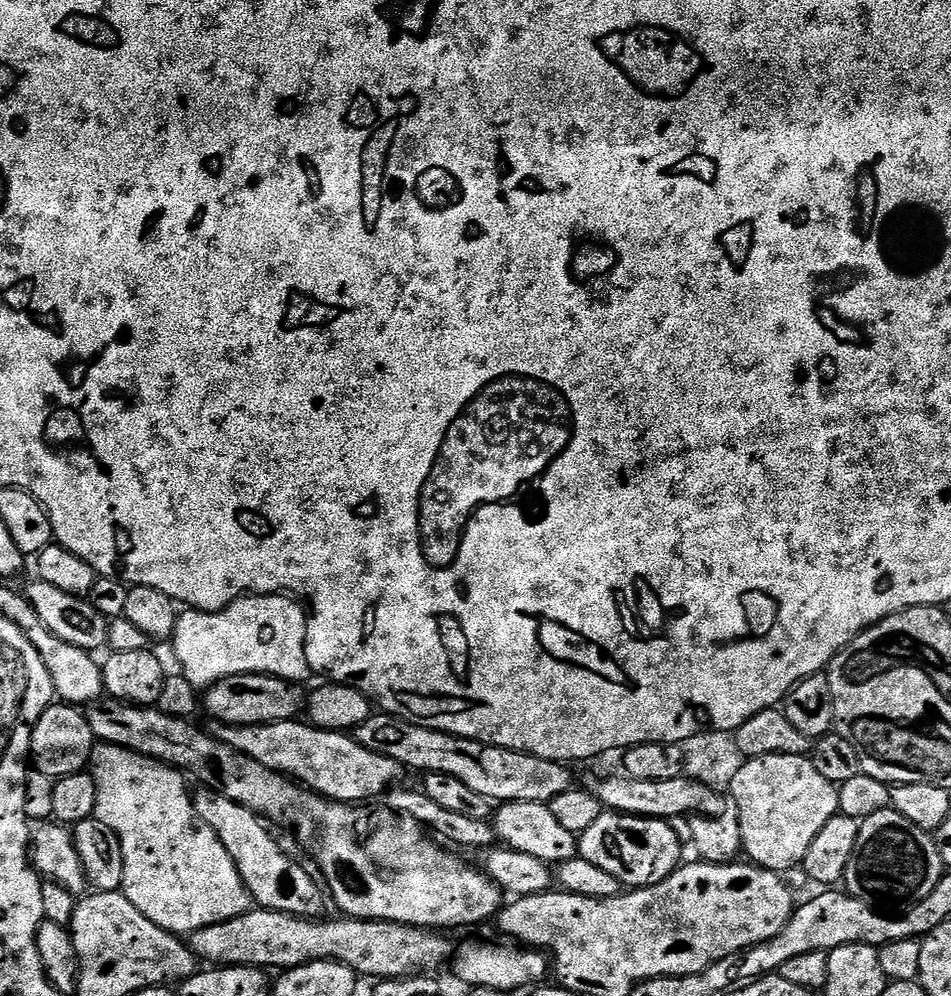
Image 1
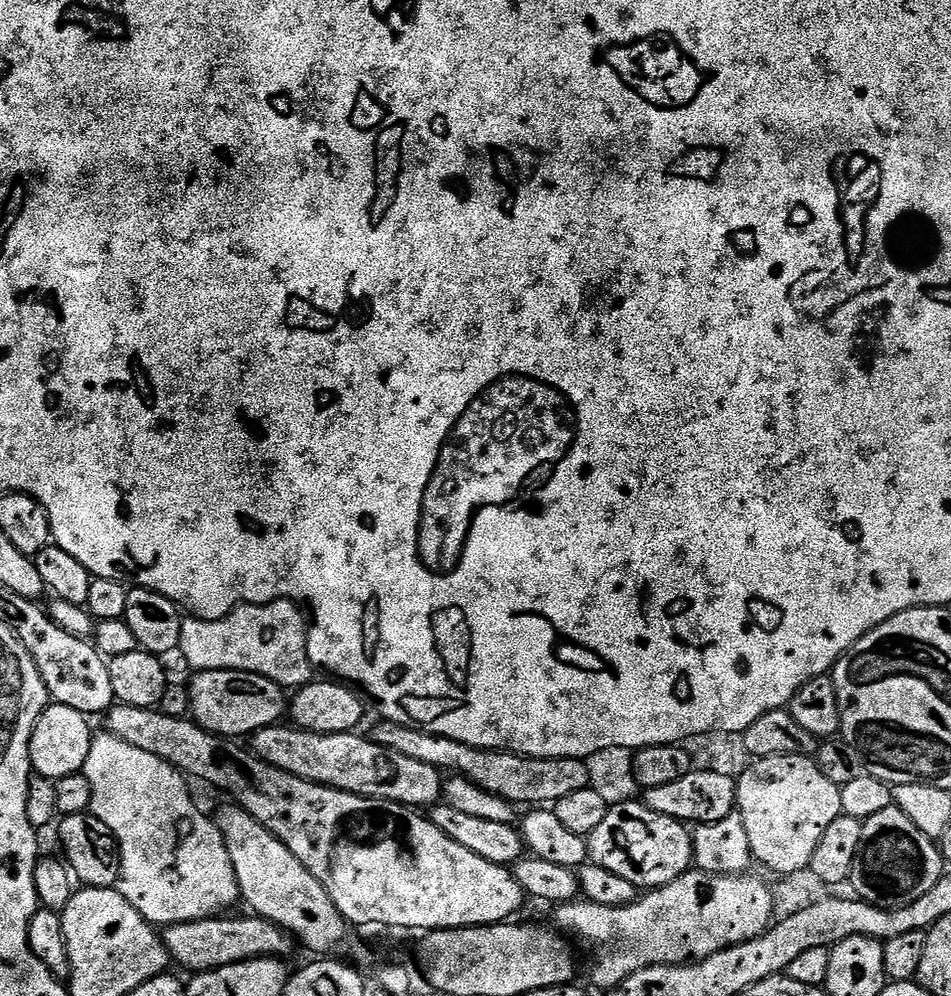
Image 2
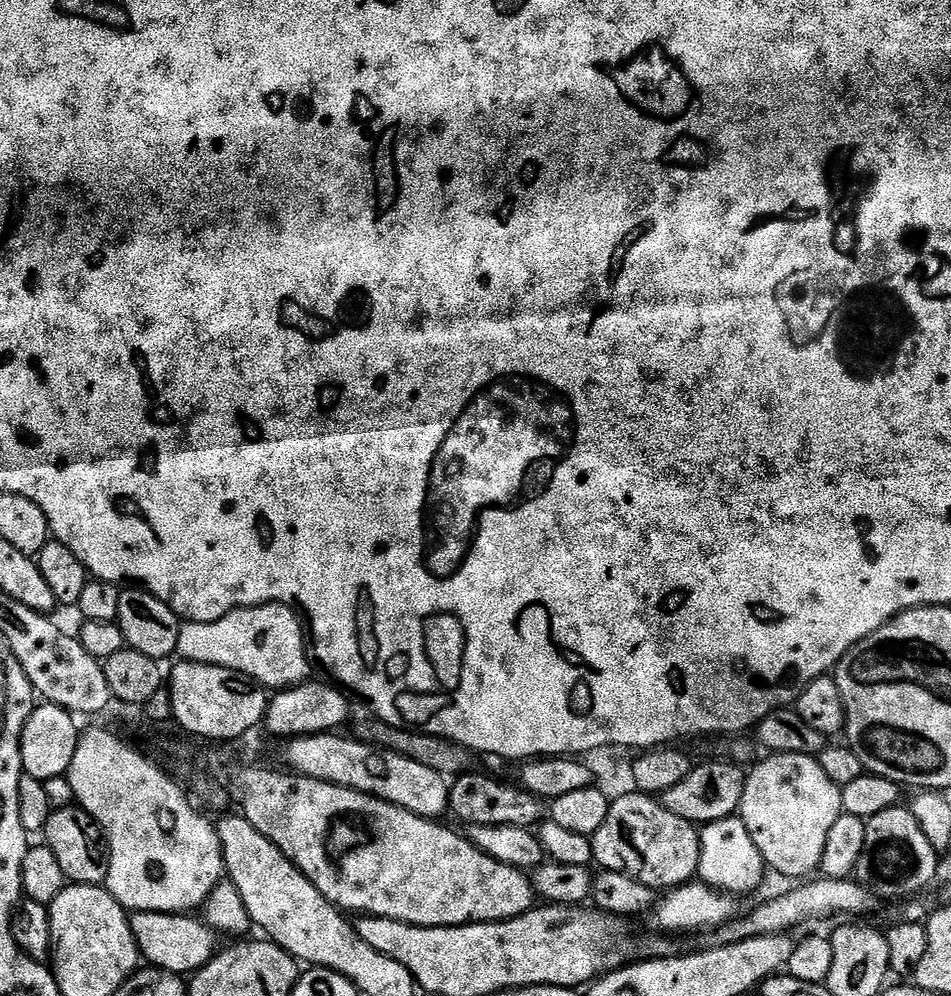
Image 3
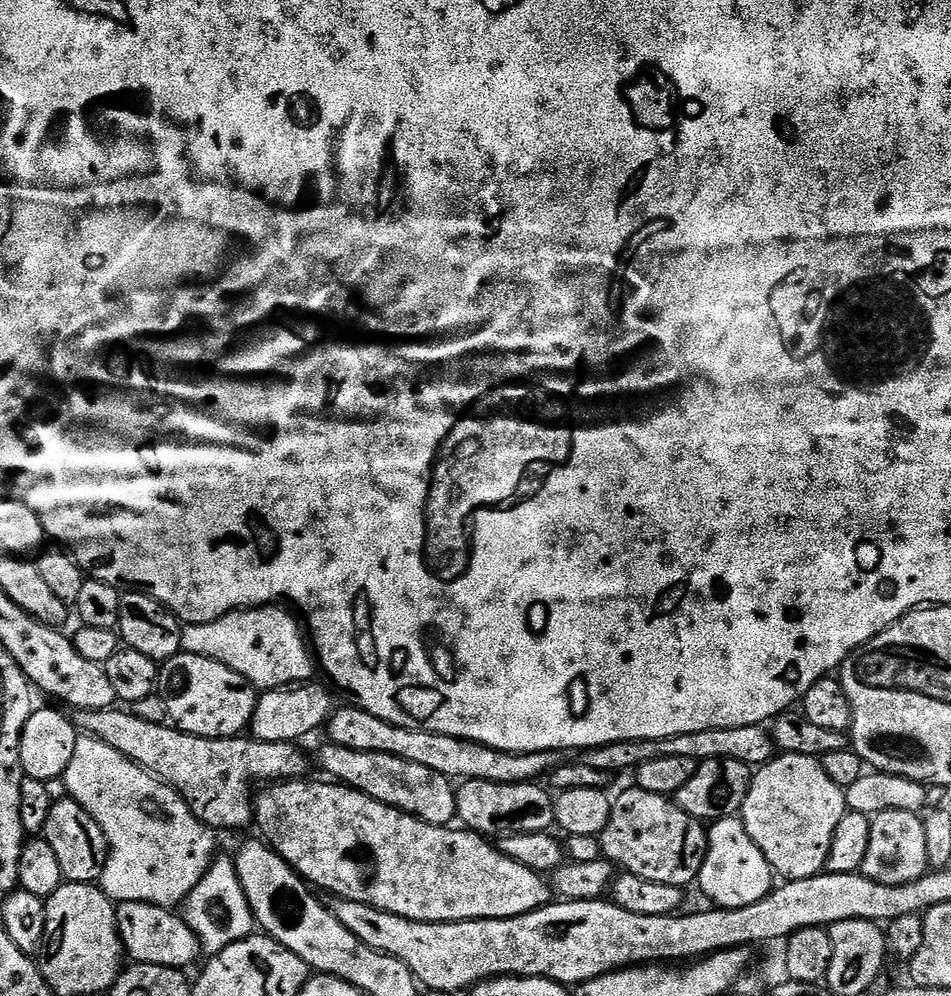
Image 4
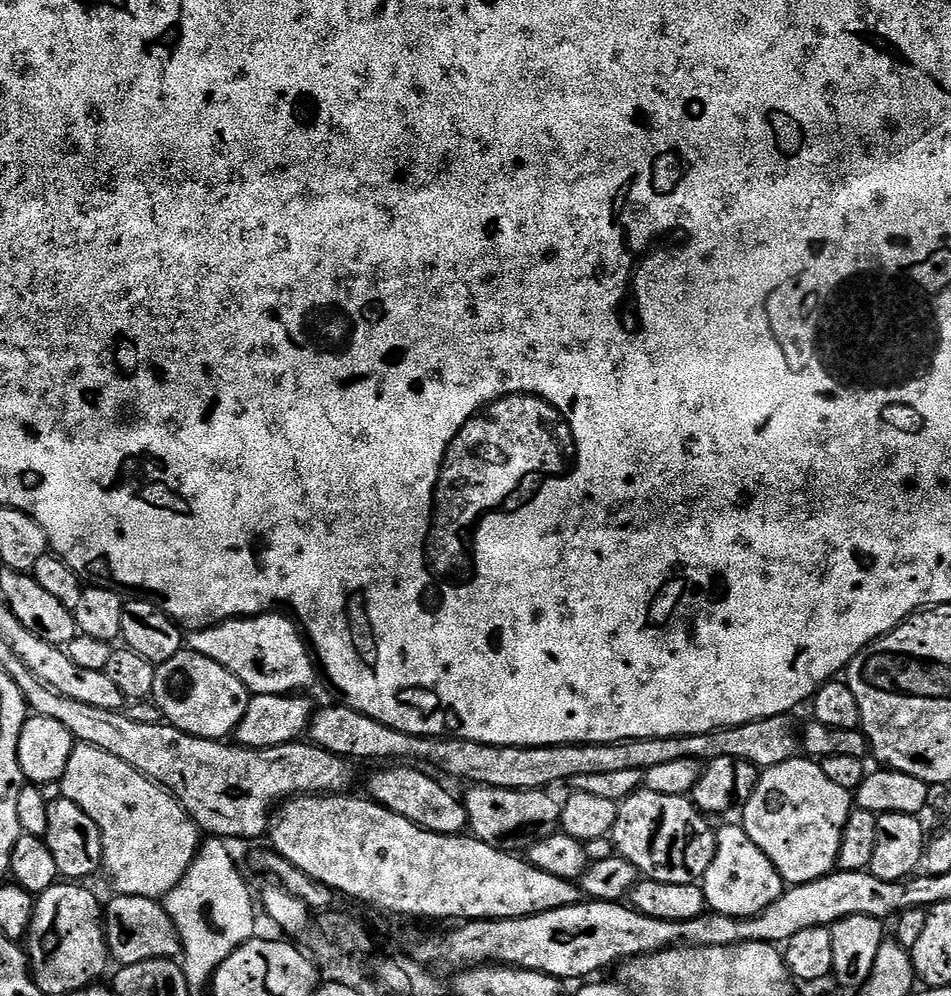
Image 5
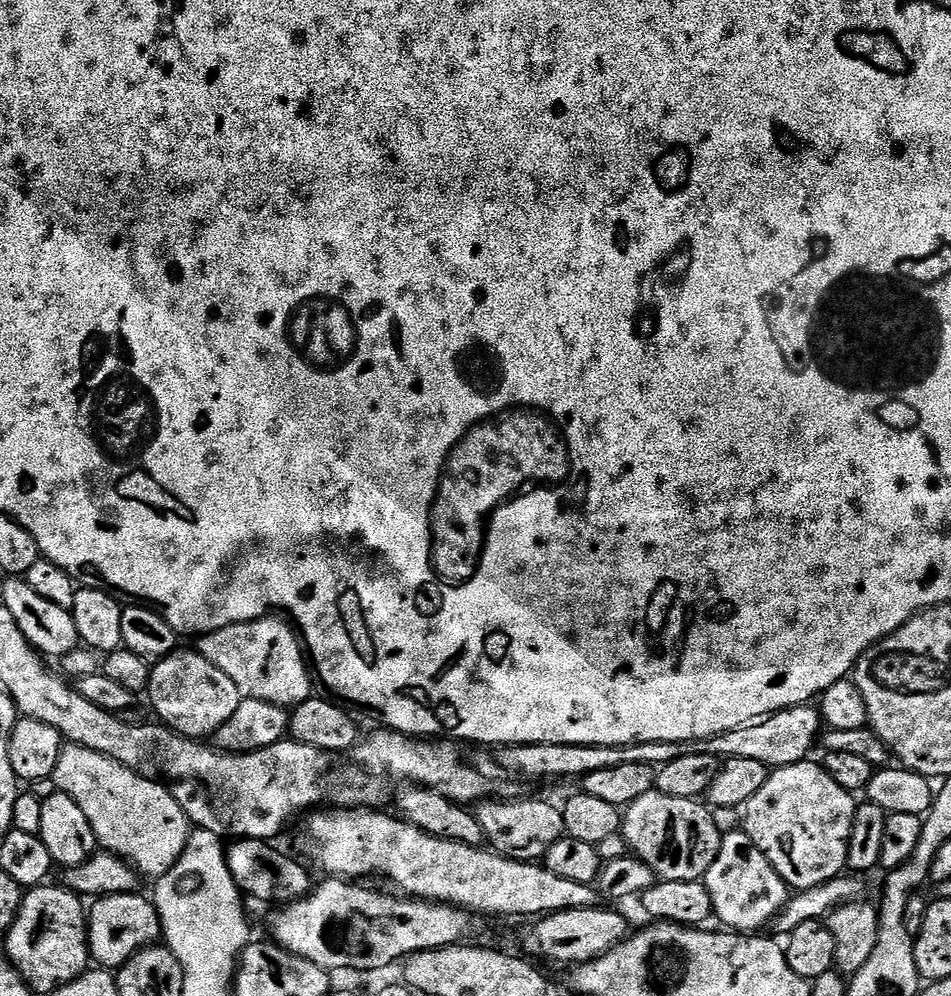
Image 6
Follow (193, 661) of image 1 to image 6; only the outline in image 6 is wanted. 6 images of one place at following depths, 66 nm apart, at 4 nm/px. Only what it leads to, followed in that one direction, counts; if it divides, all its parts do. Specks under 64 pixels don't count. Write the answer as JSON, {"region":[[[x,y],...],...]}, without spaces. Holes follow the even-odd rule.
{"region":[[[265,618],[226,626],[199,637],[194,648],[202,658],[218,666],[218,670],[222,670],[222,674],[226,674],[234,686],[238,686],[241,697],[295,706],[313,695],[314,680],[306,663],[306,653],[297,633],[283,619]]]}

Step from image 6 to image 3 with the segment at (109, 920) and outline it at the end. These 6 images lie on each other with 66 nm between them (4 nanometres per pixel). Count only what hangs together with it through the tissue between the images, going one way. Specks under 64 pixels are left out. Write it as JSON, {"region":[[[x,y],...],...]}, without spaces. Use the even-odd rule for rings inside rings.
{"region":[[[133,912],[130,919],[132,933],[140,948],[140,955],[151,967],[165,968],[167,972],[194,974],[205,968],[216,955],[217,933],[192,914],[174,912]]]}

